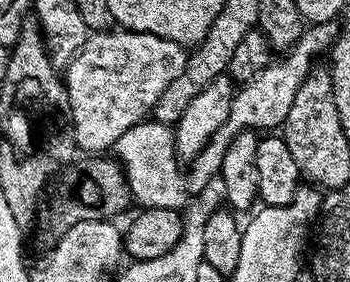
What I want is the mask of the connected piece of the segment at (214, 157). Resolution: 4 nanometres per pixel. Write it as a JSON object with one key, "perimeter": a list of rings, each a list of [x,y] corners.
{"perimeter":[[[145,120],[131,126],[118,138],[112,149],[115,159],[120,162],[124,171],[131,199],[135,203],[137,201],[141,209],[185,209],[190,202],[186,193],[190,196],[201,195],[208,188],[206,186],[211,178],[215,179],[219,175],[220,169],[216,166],[218,158],[223,154],[222,150],[226,150],[226,140],[232,140],[222,130],[222,126],[218,128],[203,151],[189,163],[190,171],[185,176],[180,168],[180,160],[175,154],[175,131],[167,123]]]}

